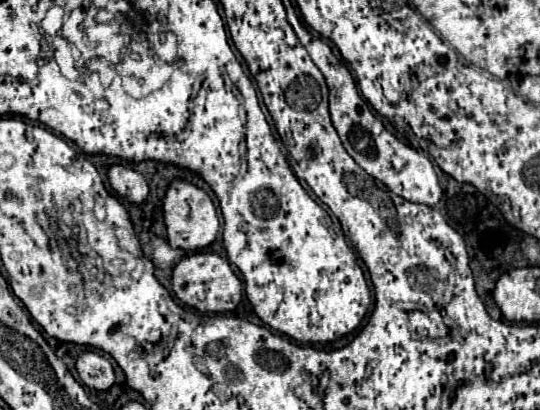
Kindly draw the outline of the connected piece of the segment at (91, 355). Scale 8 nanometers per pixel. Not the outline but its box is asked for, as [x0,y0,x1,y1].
[76,352,114,390]

